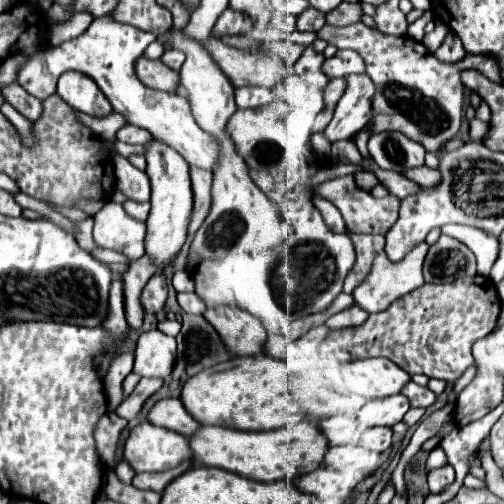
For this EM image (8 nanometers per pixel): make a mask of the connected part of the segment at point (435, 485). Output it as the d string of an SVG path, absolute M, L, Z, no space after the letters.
M445 466L445 468L439 468L439 470L433 470L431 474L429 474L429 490L431 490L431 494L439 494L439 492L443 492L449 484L453 484L455 482L455 470L453 470L453 466Z

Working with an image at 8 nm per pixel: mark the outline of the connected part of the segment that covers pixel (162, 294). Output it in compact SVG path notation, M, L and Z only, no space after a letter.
M153 276L147 286L143 288L141 294L141 304L147 314L157 316L167 300L167 286L165 286L165 276Z

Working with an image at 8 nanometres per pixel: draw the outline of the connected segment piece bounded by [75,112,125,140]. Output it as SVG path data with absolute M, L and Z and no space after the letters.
M75 112L75 116L77 116L77 120L81 124L85 124L87 128L91 128L103 140L115 140L117 130L125 124L125 118L121 114L117 114L117 112L111 112L105 118L103 116L101 118L89 116L89 114L83 114L83 112Z

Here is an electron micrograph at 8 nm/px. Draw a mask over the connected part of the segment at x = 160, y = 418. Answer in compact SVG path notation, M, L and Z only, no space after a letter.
M179 398L159 400L159 402L151 408L147 420L149 420L151 424L161 426L161 428L179 432L179 434L183 434L183 436L187 436L187 438L193 436L193 434L201 428L201 424L185 410L185 406L183 406L183 402L181 402Z

